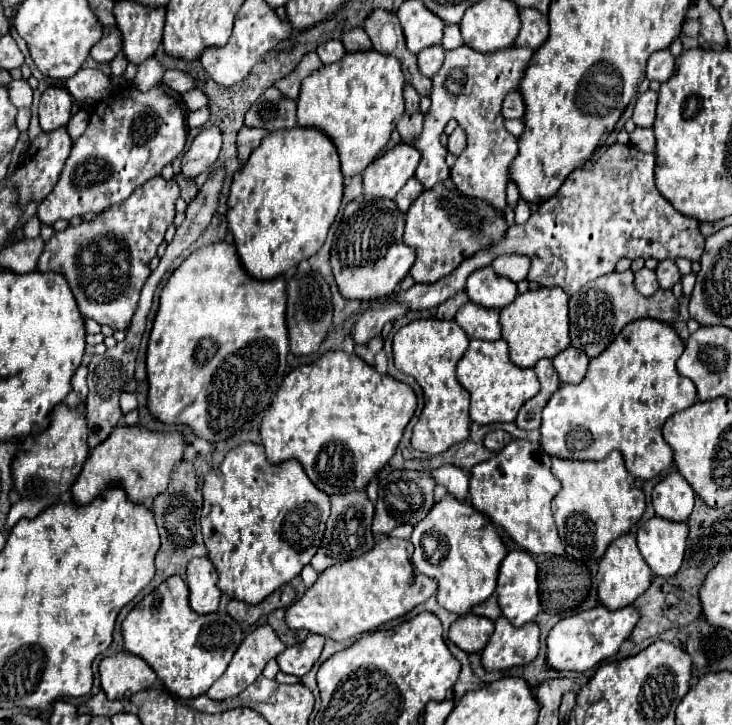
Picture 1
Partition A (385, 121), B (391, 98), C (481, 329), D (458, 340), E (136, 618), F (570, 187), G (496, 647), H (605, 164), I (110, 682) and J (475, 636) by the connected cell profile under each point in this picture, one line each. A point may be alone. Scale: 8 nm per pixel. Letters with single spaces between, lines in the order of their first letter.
A B
C
D
E
F H
G
I
J

